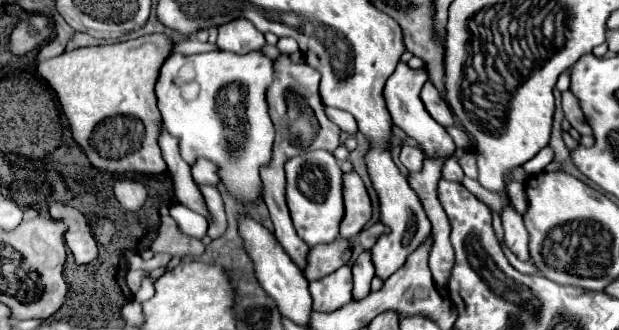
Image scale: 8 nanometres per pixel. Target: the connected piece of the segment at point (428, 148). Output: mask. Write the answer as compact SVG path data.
M399 62L396 71L388 77L388 81L384 85L386 105L388 105L388 111L392 115L392 123L396 127L400 127L406 135L416 139L418 145L422 147L422 151L426 153L426 157L444 157L444 159L448 159L456 151L456 145L454 145L454 139L446 133L446 129L430 117L430 113L426 111L426 107L420 99L420 89L426 81L428 81L428 73L424 69L416 71L416 69L410 69L408 65L401 65L401 62Z

